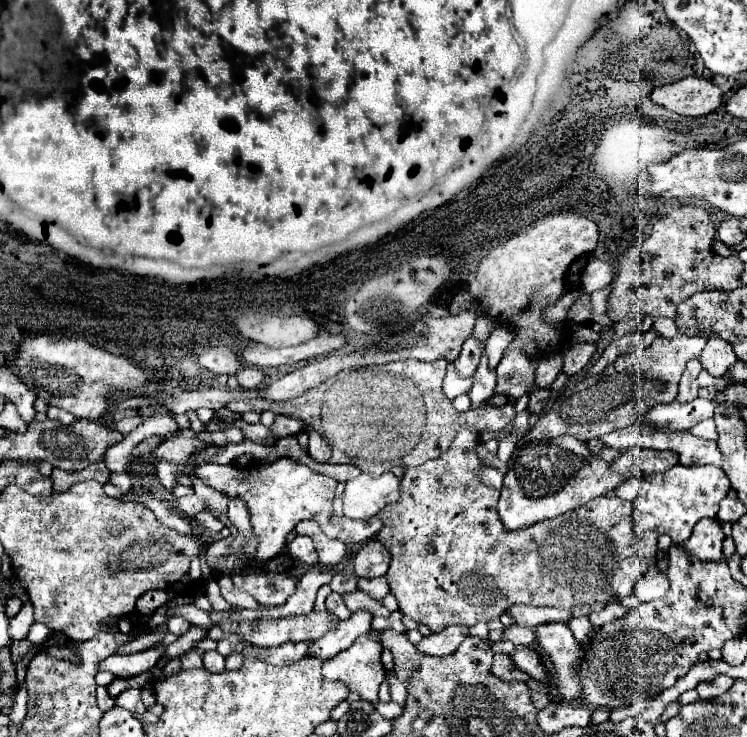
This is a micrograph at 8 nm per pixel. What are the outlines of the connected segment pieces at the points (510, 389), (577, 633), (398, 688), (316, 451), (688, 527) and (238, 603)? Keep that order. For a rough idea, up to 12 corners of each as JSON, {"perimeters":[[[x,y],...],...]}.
{"perimeters":[[[510,350],[496,366],[496,394],[534,388],[536,360]],[[588,616],[572,618],[568,622],[574,638],[582,642],[592,624]],[[394,672],[390,676],[392,702],[404,704],[406,688],[396,680]],[[310,430],[308,454],[316,462],[328,462],[326,440]],[[676,464],[642,480],[634,532],[684,544],[728,496],[718,466]],[[221,589],[221,593],[232,607],[254,610],[256,600],[237,589]]]}

